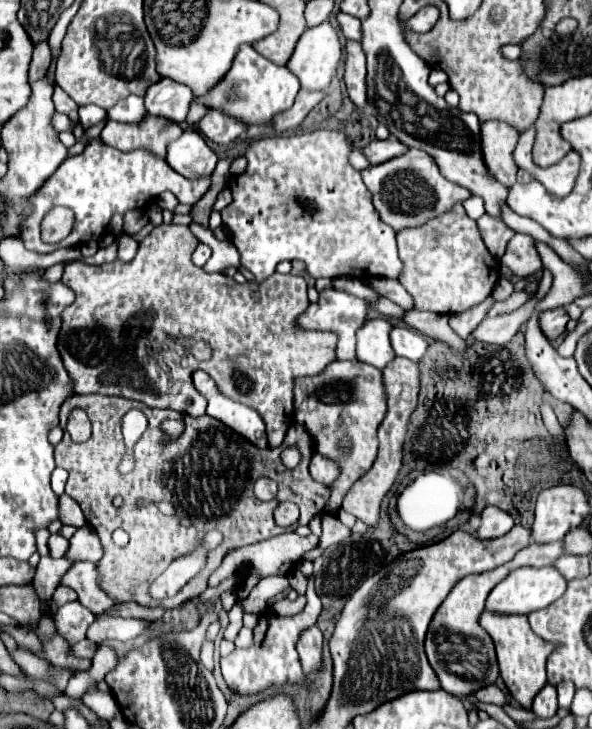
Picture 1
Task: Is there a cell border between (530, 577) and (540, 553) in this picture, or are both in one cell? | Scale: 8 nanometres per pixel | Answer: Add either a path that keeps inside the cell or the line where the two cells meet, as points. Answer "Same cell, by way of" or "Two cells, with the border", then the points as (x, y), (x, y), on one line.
Two cells, with the border (485, 609), (487, 597), (492, 588), (498, 582), (504, 580), (510, 572), (526, 566), (534, 568), (553, 567)

